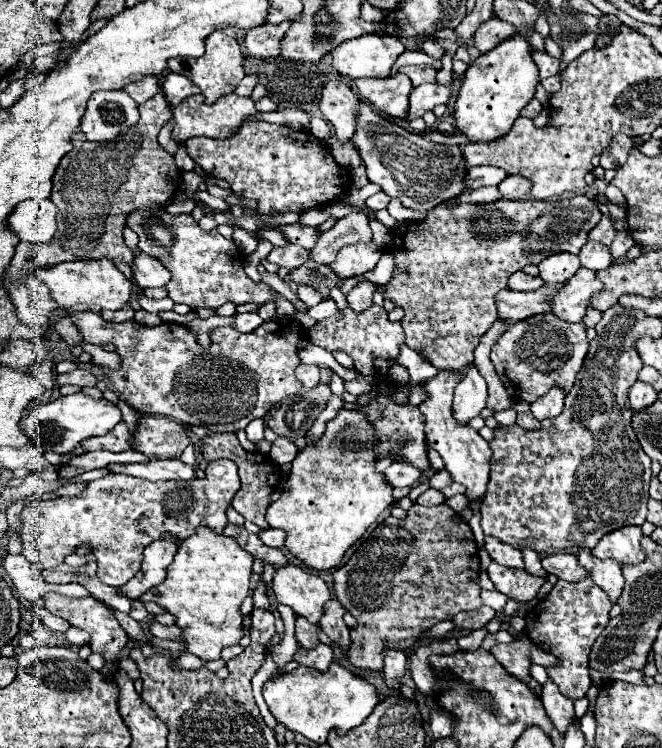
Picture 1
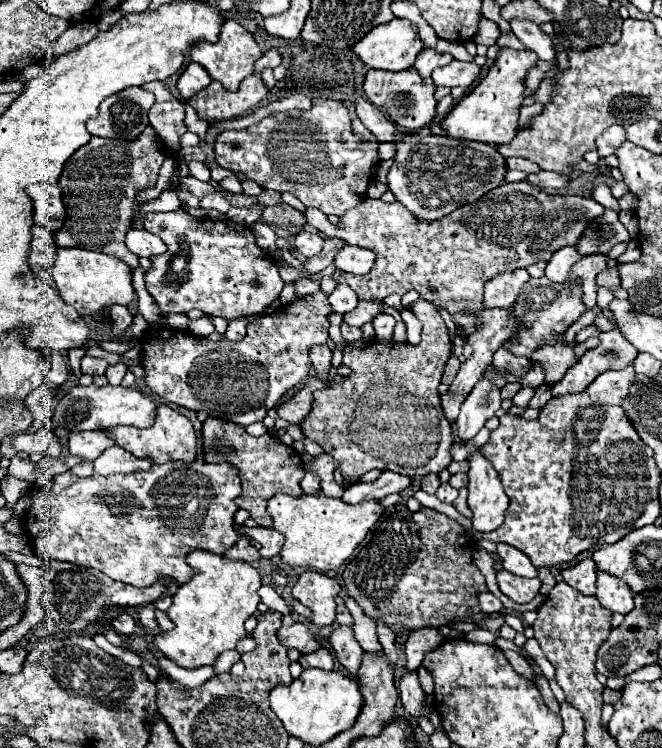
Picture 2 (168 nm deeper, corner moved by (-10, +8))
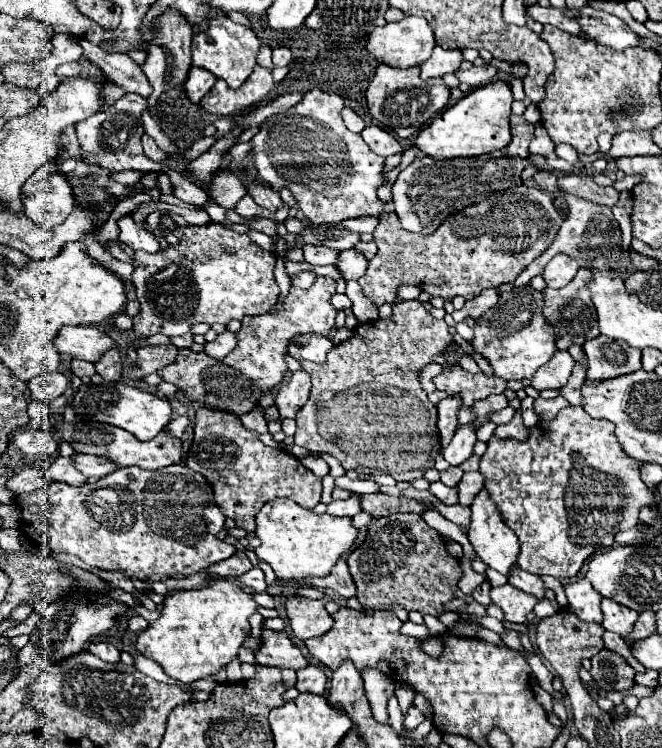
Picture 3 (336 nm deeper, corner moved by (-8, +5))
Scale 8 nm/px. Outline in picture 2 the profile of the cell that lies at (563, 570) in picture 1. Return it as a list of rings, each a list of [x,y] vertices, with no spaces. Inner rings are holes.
[[[584,558],[576,566],[560,570],[560,574],[572,588],[580,590],[582,594],[596,594],[596,564],[592,558]]]

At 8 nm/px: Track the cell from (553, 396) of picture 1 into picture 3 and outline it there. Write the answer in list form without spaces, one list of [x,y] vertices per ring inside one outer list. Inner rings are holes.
[[[606,335],[588,341],[584,351],[588,355],[588,379],[592,381],[612,379],[642,369],[642,353],[638,349],[606,339]]]

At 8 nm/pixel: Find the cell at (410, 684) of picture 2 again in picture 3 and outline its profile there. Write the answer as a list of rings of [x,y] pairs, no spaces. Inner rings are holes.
[[[410,707],[408,715],[406,715],[406,719],[404,719],[404,729],[406,729],[406,731],[414,731],[422,721],[424,721],[424,715],[422,715],[418,709]]]

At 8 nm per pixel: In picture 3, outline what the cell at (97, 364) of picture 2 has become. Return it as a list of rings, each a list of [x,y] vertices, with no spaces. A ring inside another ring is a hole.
[[[72,359],[72,365],[70,365],[70,371],[78,377],[92,377],[96,373],[94,365],[90,361],[80,361],[80,359]]]

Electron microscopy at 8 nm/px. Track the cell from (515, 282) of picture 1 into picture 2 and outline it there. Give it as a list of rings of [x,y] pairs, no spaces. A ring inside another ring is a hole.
[[[520,268],[514,272],[502,272],[494,276],[484,290],[484,306],[486,308],[512,308],[520,288],[530,280],[528,270]]]

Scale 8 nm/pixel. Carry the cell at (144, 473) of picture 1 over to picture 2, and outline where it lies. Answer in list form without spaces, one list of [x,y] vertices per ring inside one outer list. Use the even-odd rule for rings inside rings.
[[[112,446],[108,450],[104,450],[96,462],[96,474],[108,476],[108,474],[132,474],[132,472],[142,472],[152,468],[152,460],[148,458],[134,458],[128,450],[120,448],[120,446]]]

